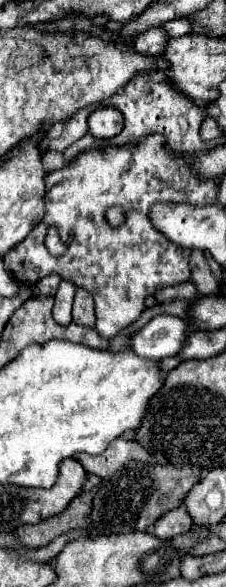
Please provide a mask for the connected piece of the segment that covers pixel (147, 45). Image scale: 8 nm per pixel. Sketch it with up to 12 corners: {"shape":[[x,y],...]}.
{"shape":[[152,27],[136,37],[134,49],[162,55],[170,35]]}

